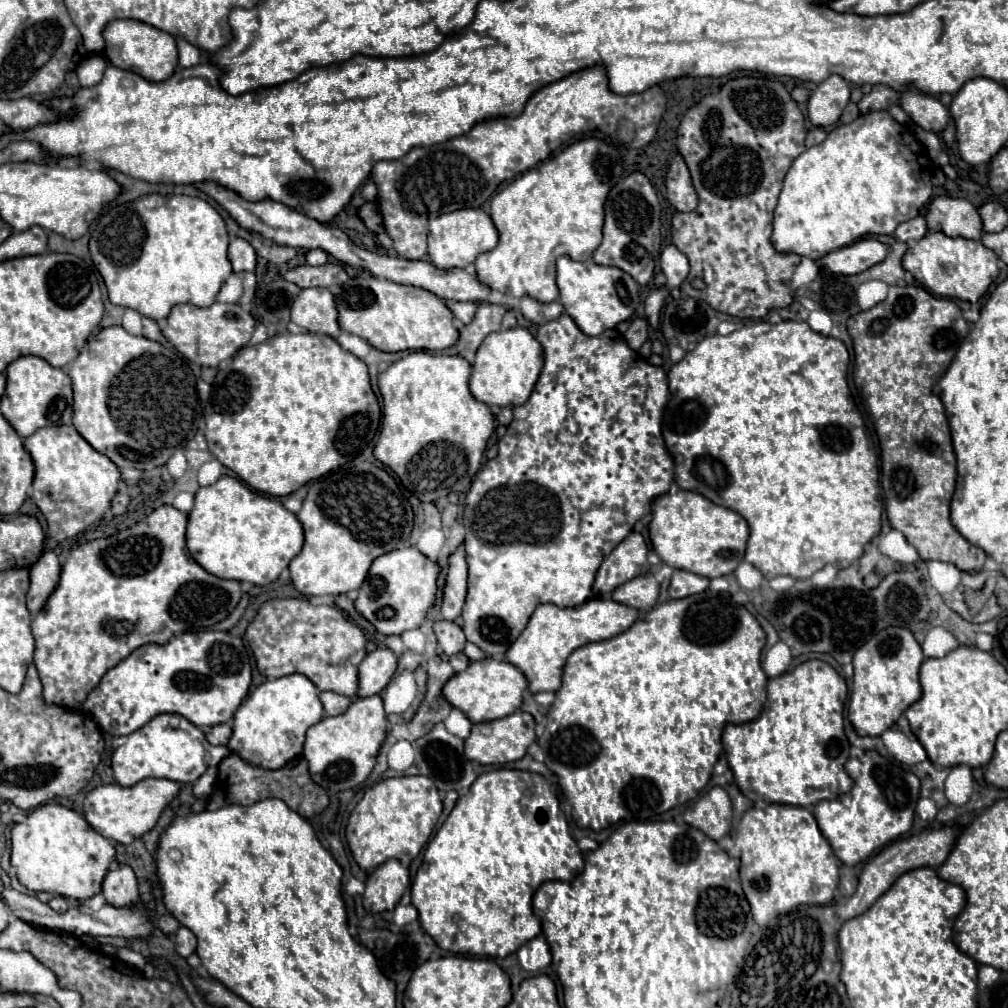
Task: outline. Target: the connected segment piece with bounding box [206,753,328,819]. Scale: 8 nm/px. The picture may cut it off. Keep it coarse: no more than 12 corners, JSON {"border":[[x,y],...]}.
{"border":[[236,753],[218,765],[206,809],[276,797],[310,819],[328,795],[304,757],[270,771]]}

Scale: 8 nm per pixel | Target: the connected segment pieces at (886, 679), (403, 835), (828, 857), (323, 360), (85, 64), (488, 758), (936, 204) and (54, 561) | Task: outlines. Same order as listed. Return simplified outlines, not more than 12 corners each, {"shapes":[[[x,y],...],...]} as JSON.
{"shapes":[[[886,627],[854,655],[848,719],[882,735],[920,699],[910,629]],[[424,775],[384,779],[354,807],[346,841],[360,869],[404,867],[442,813]],[[810,809],[738,825],[754,921],[828,905],[838,859]],[[284,333],[218,365],[210,453],[290,495],[374,439],[366,363]],[[90,55],[76,69],[82,87],[96,85],[106,69],[102,55]],[[524,711],[476,723],[464,755],[504,765],[526,755],[536,739]],[[936,197],[928,205],[930,231],[980,239],[978,209],[966,199]],[[54,551],[30,567],[26,603],[32,615],[44,609],[58,587],[62,565]]]}

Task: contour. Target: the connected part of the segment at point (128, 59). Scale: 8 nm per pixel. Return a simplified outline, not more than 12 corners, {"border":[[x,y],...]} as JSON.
{"border":[[136,19],[104,27],[110,65],[148,81],[178,65],[174,37]]}

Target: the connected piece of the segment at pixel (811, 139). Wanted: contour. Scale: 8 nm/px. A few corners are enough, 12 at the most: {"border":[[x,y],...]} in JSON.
{"border":[[814,127],[806,135],[806,147],[826,139],[826,129]]}

